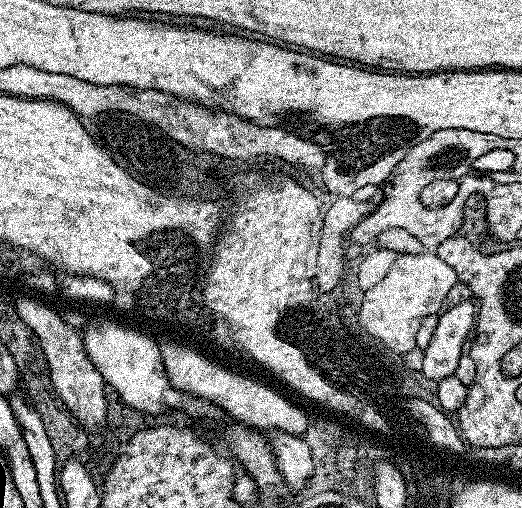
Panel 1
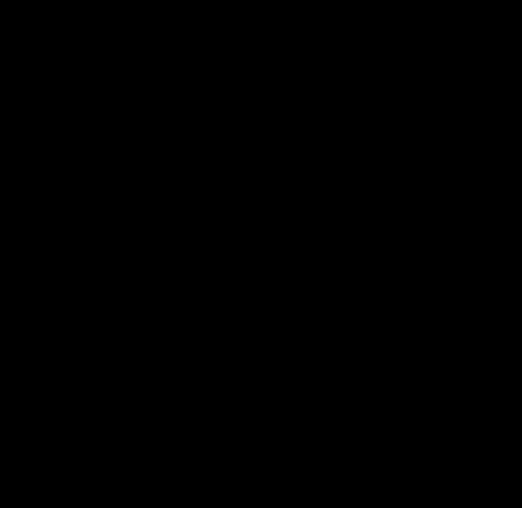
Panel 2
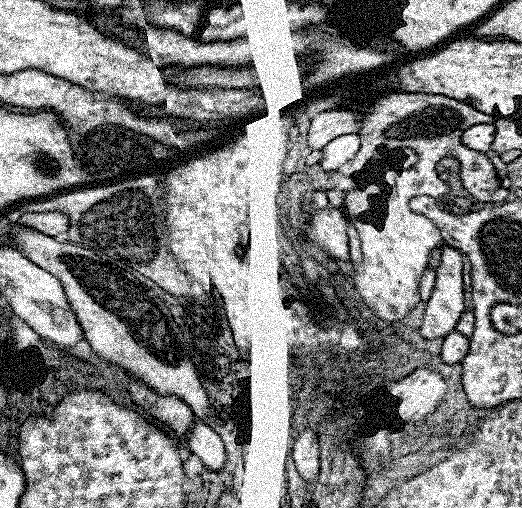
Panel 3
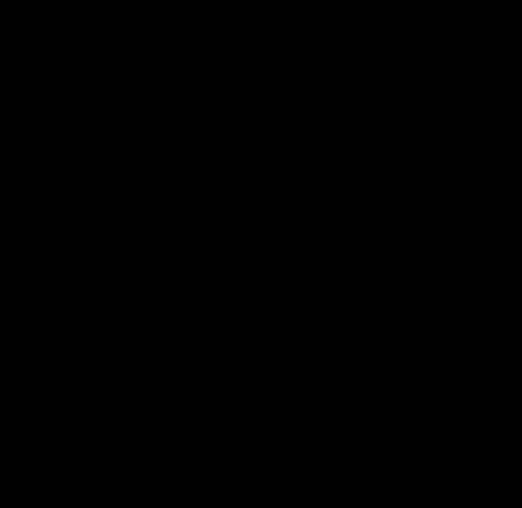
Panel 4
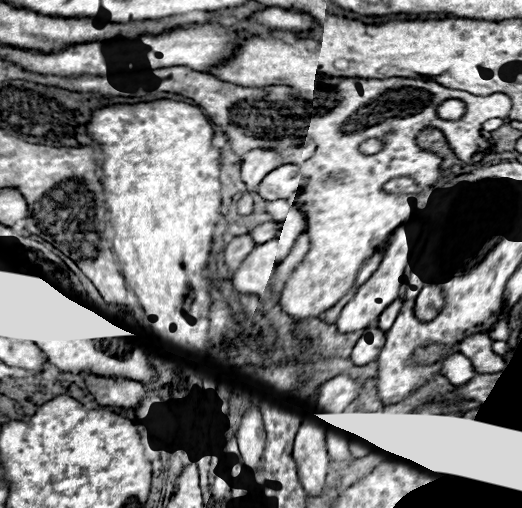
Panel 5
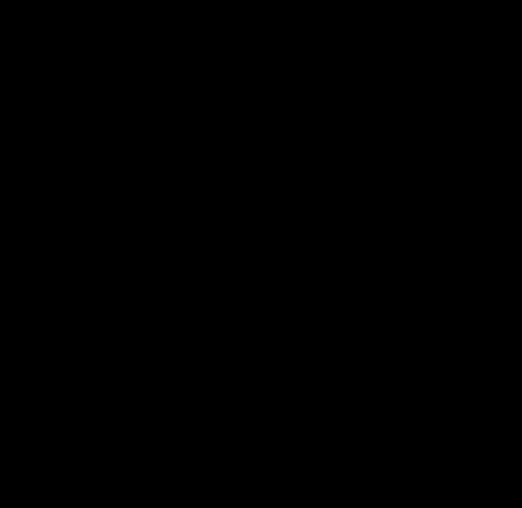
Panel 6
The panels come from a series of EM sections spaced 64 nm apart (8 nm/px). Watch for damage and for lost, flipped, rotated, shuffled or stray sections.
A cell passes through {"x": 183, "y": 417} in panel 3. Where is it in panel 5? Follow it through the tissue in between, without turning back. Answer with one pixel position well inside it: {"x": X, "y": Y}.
{"x": 125, "y": 394}

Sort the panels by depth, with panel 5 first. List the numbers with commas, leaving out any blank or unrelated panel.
5, 3, 1

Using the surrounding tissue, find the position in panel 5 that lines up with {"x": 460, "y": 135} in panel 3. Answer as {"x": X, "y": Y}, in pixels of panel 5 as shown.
{"x": 433, "y": 111}

